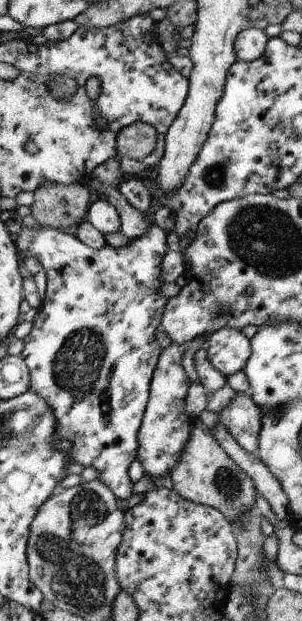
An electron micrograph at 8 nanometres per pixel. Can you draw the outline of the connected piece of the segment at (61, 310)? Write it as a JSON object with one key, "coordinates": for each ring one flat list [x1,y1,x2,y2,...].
{"coordinates":[[152,224,141,238,131,240,129,244,126,244,126,247,115,248,106,243,102,249,96,250,95,248,88,247,88,244,81,241,79,236,64,233,64,231,56,228,42,227,35,231,23,226,22,231,17,234,20,251,24,252,22,258,36,257,46,271,47,277,45,297,38,307,38,317,33,322,29,335,23,339,25,346,20,353,30,368,30,390,36,392,36,395,43,397,54,412,56,423,58,424,55,427,55,439,58,442,61,440,72,442,72,449,67,453,72,463,78,463,82,467,98,470,98,479,107,484,115,492,115,496,120,499,131,497,134,483,130,479,128,468,138,457,138,435,140,426,143,423,142,415,145,414,144,409,147,409,146,403,150,401,148,399,148,391,151,391,150,379,154,379,152,371,154,371,156,363,159,363,158,355,162,355,161,345,154,337,154,333,156,333,156,329,160,325,160,317,163,317,163,311,166,309,168,301,167,298,159,293,159,287,162,283,162,280,160,280,160,266,165,253,169,250,166,242,167,235,168,233,159,226]]}

